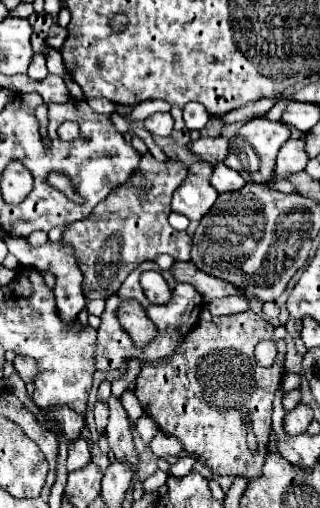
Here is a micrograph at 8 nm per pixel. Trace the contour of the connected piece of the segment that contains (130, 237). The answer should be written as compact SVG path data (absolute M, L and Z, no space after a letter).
M146 153L140 161L140 171L134 173L128 183L116 187L102 203L98 203L88 219L72 223L64 229L62 243L72 245L74 249L76 263L84 275L84 295L88 295L88 291L106 297L114 295L130 271L162 253L168 253L178 261L190 261L192 239L188 233L176 231L168 223L172 193L184 181L186 173L188 169L184 163L160 163Z

